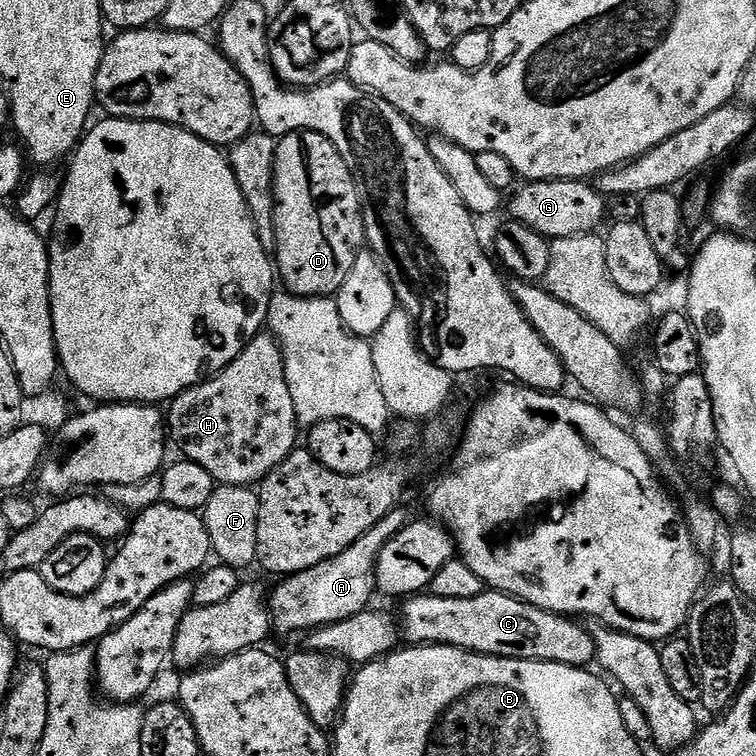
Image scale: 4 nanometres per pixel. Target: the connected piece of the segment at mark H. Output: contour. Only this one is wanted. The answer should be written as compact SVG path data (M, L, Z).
M261 334L253 338L221 372L178 394L166 412L166 428L181 448L183 459L198 462L216 479L217 485L246 488L259 485L290 453L296 451L298 425L294 414L294 398L286 386L286 370L282 350L275 336Z

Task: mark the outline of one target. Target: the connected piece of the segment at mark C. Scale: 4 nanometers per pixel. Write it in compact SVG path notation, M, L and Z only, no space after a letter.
M485 590L474 598L438 598L431 594L417 594L403 601L404 613L399 613L398 624L402 636L409 645L427 646L445 644L451 648L461 648L467 652L476 652L479 656L497 656L507 660L541 660L565 664L571 668L588 668L596 658L596 641L593 633L579 628L575 619L547 612L516 596L507 596L505 592Z

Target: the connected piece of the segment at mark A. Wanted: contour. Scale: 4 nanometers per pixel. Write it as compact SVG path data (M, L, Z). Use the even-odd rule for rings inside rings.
M396 507L393 512L388 512L386 518L382 518L354 546L346 546L342 554L330 558L326 562L318 562L318 566L310 566L310 570L295 572L292 576L285 576L279 581L276 589L270 592L270 611L272 613L272 627L284 636L292 636L295 632L307 634L314 628L330 626L336 622L342 622L346 618L354 618L354 614L365 611L376 592L376 563L378 556L386 546L386 542L393 540L401 530L410 522L410 516L403 512L403 507Z

